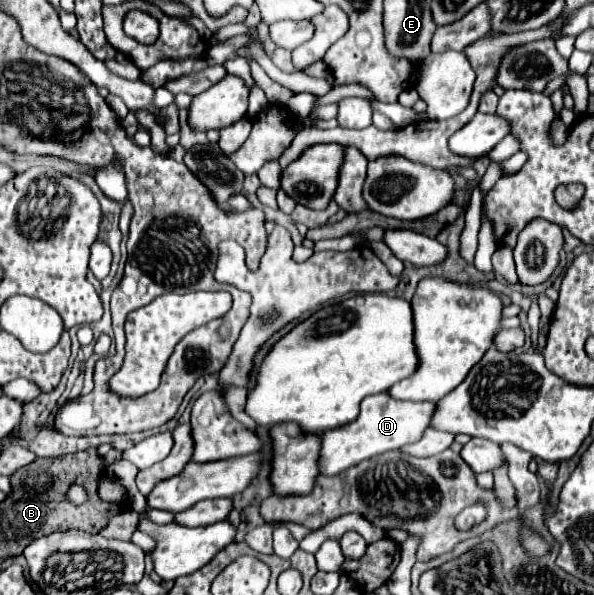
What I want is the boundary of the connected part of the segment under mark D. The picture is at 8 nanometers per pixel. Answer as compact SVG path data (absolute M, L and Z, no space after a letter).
M380 392L364 398L364 402L360 404L360 416L354 422L322 434L320 472L326 476L340 474L342 470L352 468L366 458L418 442L424 430L430 426L434 412L436 412L436 402L396 400L388 392Z

